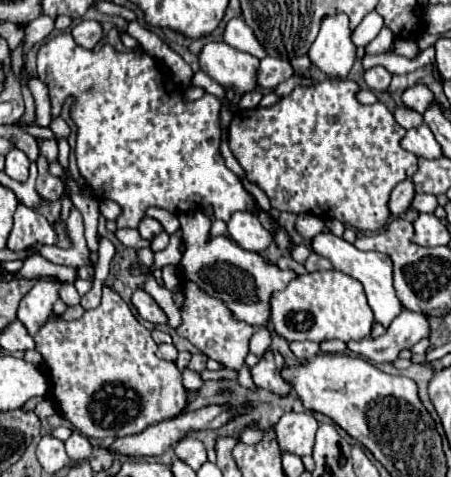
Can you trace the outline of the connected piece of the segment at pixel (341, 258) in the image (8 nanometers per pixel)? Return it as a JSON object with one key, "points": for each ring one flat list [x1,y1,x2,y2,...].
{"points":[[324,231,324,233,316,235,312,239,312,247,314,247,314,251,318,255,326,257,336,271,342,271,342,273,358,279,364,285,368,303,370,303,370,307,374,311,374,319,380,325,388,327,390,321,394,317,398,317,398,313,402,313,402,303,398,301,396,289,394,289,394,283,392,283,392,261,390,261,390,257,386,257,384,253,378,253,378,251,360,251,352,243,344,241,342,237,332,235,330,231]]}

